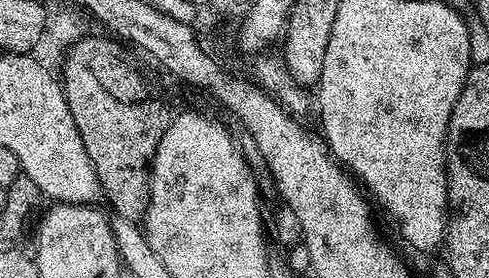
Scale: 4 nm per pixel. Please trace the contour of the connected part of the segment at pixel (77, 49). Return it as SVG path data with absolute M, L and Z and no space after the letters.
M111 36L81 37L67 47L62 61L61 81L69 112L73 112L77 132L81 132L81 144L85 144L85 152L89 152L89 160L95 166L102 197L105 200L107 197L115 216L123 216L139 224L151 203L151 162L173 114L167 111L161 99L151 95L151 86L130 53L132 51L122 41Z

